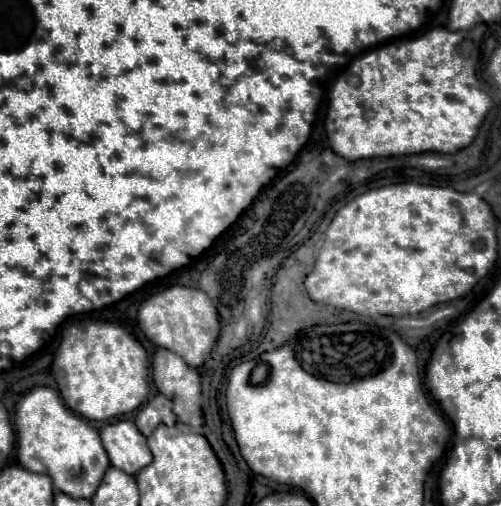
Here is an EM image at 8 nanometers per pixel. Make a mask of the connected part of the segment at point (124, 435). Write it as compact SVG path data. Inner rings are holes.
M124 419L110 423L100 431L100 437L110 457L110 463L130 475L136 475L152 461L146 437L138 431L134 421Z

